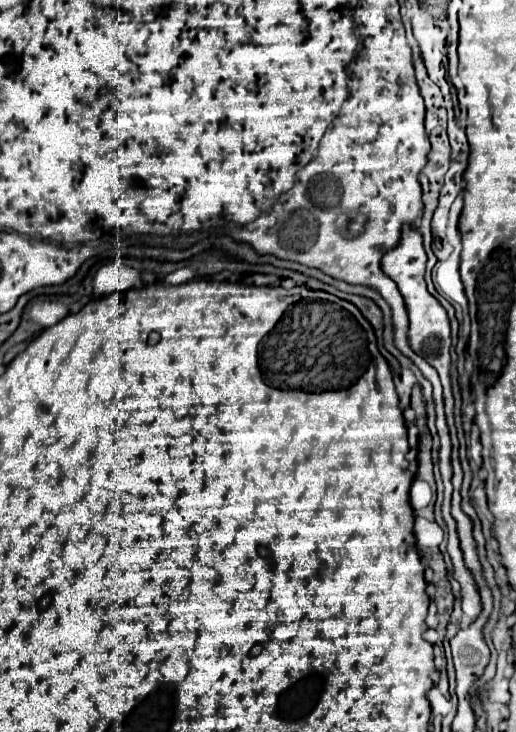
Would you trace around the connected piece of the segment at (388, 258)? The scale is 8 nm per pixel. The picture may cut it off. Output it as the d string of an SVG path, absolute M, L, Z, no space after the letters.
M406 226L402 232L400 244L382 258L382 270L398 284L398 290L404 296L408 318L410 318L408 338L410 338L410 344L414 346L414 352L418 352L420 356L430 360L434 368L438 368L438 374L444 386L444 402L446 406L454 406L452 386L450 386L450 364L452 364L450 360L450 320L442 304L426 290L424 268L426 268L426 252L422 246L422 236L416 228Z

